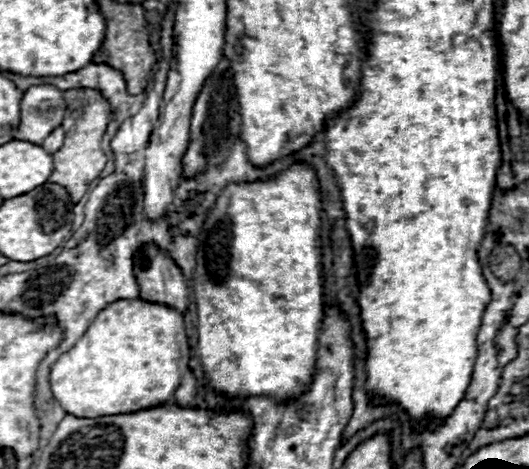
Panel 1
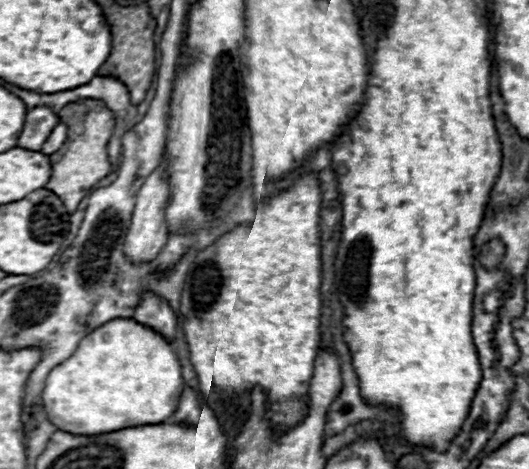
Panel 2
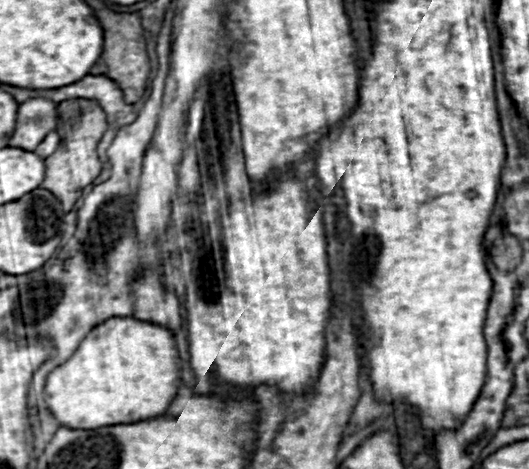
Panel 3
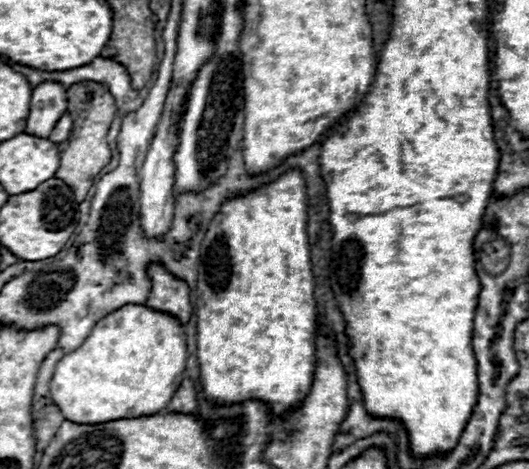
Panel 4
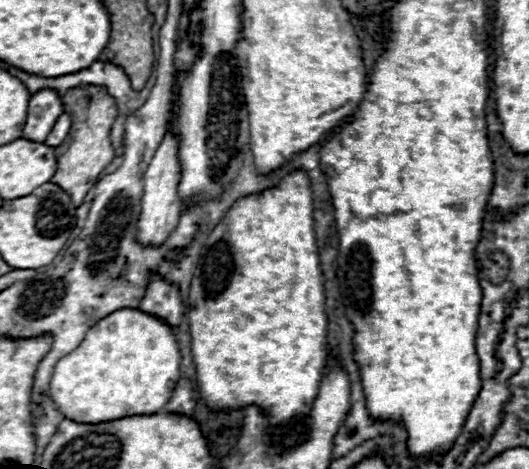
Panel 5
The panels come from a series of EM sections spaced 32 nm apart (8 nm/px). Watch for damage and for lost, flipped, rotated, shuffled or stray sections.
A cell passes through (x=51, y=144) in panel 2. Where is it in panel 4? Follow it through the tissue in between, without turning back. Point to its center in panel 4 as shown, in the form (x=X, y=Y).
(x=61, y=131)

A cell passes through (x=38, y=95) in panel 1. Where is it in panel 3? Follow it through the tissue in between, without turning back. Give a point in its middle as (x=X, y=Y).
(x=37, y=119)

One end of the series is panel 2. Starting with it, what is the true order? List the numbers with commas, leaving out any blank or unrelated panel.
2, 5, 4, 3, 1

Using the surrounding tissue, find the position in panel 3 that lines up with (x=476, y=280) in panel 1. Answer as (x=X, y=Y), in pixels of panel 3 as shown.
(x=477, y=271)

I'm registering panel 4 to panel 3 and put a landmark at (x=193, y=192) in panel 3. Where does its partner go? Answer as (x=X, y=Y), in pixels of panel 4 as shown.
(x=192, y=180)

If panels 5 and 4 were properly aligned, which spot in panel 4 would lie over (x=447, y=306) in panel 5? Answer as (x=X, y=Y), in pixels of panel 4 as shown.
(x=443, y=299)

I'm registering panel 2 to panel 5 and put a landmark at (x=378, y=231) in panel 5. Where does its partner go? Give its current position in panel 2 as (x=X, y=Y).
(x=383, y=223)

